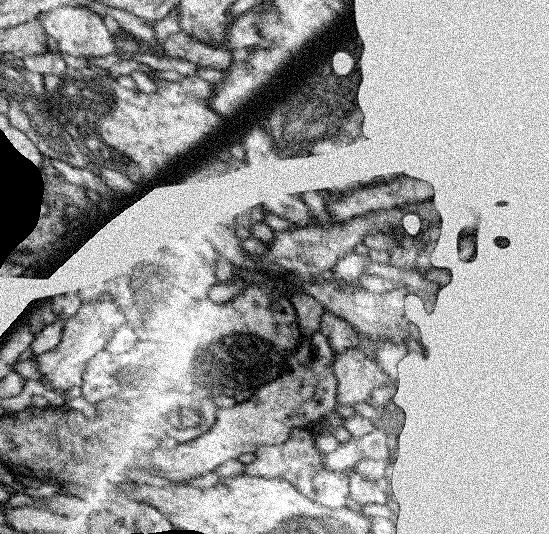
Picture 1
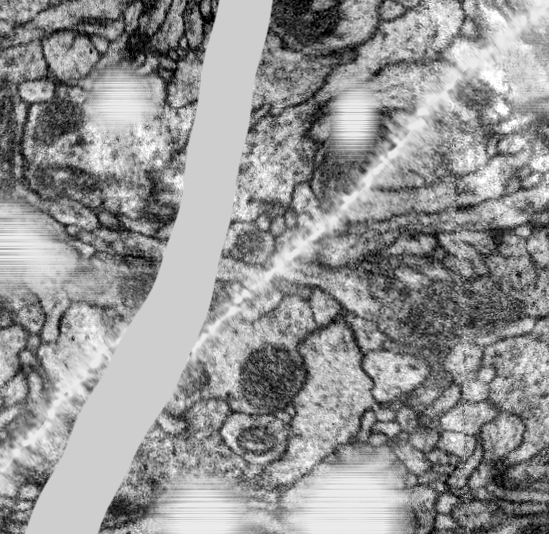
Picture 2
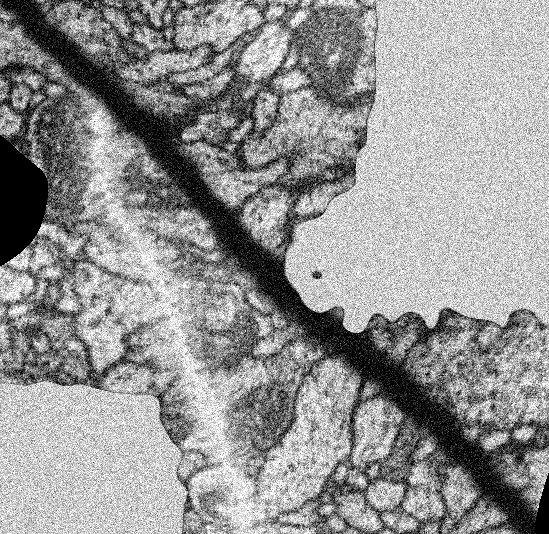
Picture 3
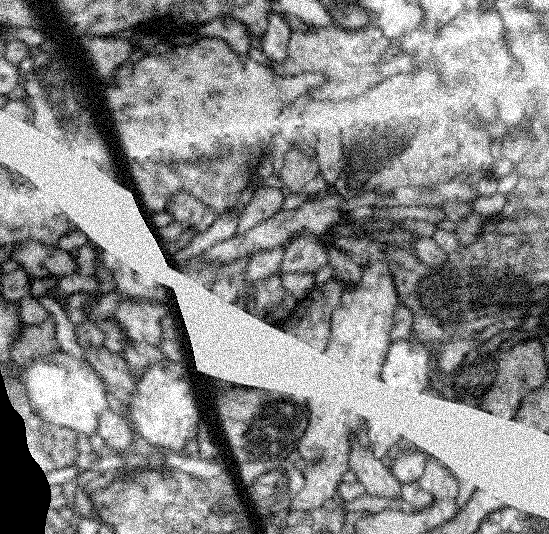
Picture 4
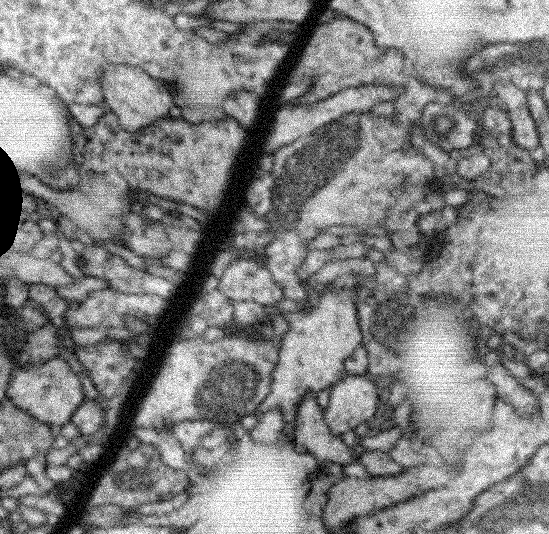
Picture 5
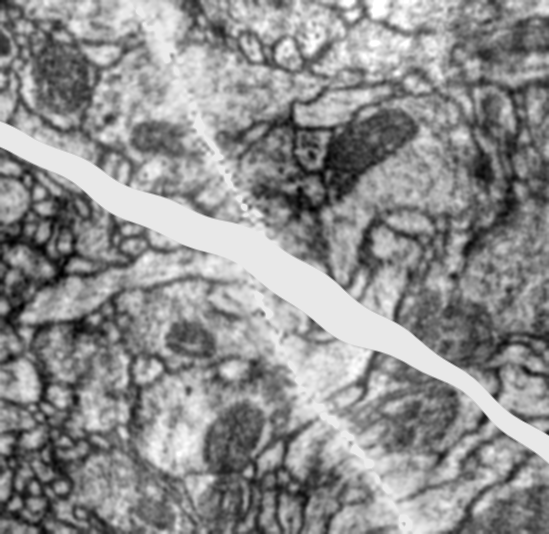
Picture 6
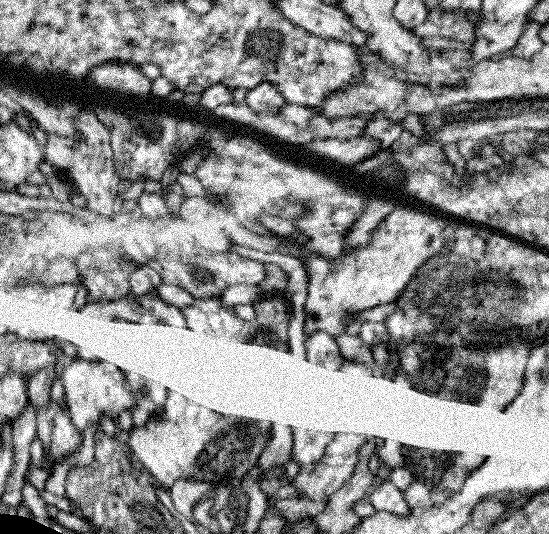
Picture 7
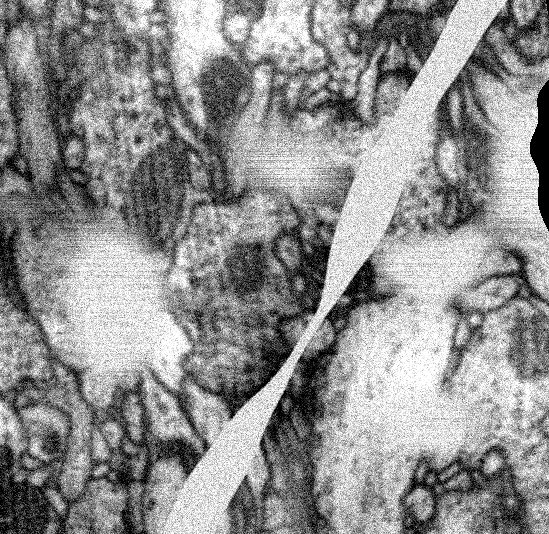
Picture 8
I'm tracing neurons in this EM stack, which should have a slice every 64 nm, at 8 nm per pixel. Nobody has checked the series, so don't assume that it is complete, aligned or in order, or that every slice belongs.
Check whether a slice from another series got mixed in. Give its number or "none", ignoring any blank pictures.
8

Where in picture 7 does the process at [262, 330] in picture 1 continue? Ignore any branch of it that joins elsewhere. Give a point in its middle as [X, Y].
[185, 437]

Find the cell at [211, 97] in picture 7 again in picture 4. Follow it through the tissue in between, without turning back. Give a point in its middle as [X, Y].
[232, 31]

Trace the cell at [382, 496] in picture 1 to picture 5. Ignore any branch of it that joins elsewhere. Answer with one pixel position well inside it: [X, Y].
[310, 429]

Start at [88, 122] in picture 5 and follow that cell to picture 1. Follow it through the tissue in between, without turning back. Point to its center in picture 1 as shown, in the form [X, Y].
[50, 64]

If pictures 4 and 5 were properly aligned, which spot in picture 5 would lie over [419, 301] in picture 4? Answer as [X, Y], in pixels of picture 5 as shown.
[376, 335]

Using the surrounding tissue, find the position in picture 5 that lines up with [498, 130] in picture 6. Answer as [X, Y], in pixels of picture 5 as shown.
[449, 147]

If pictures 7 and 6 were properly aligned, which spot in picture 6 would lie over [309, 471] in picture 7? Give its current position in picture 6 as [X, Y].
[297, 469]

